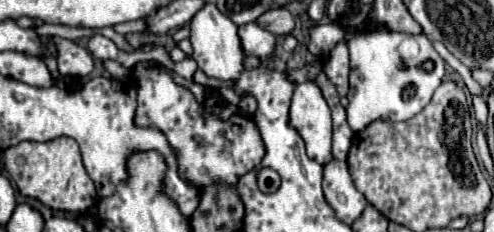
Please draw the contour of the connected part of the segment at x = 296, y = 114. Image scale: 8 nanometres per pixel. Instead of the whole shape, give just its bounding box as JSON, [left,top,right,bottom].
[289,82,333,166]

